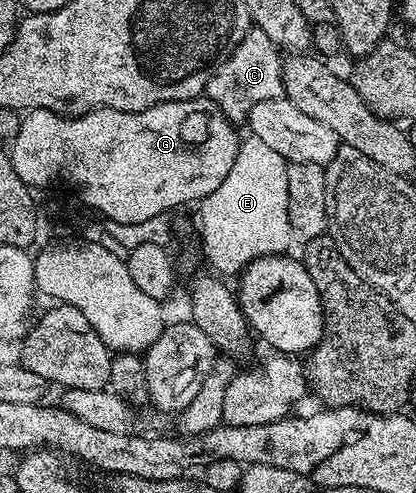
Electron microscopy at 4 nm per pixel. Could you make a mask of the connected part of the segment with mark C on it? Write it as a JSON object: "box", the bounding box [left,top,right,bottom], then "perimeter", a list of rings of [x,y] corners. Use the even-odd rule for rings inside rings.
{"box":[205,27,285,123],"perimeter":[[[252,27],[252,35],[248,35],[248,39],[243,39],[238,46],[240,51],[227,57],[211,73],[210,80],[206,82],[205,96],[231,121],[238,119],[242,123],[247,120],[253,107],[258,103],[276,100],[285,94],[285,81],[282,78],[284,61],[282,57],[278,58],[279,46],[274,45],[272,39],[257,27]],[[254,35],[260,35],[262,39],[254,41],[252,45],[250,39]],[[260,41],[264,43],[260,45]]]}

